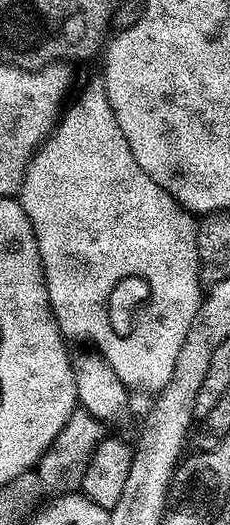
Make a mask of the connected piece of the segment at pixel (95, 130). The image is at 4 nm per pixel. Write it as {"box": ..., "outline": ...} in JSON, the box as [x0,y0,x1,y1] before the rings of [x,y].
{"box":[18,80,202,396],"outline":[[[96,80],[90,83],[77,96],[76,103],[70,106],[61,113],[56,125],[52,127],[51,134],[40,143],[36,153],[32,155],[18,201],[34,228],[34,240],[38,244],[44,269],[46,292],[60,333],[65,339],[71,341],[73,338],[76,342],[93,342],[100,349],[99,357],[108,363],[118,376],[118,380],[122,380],[122,384],[127,386],[129,391],[145,390],[150,396],[156,396],[170,384],[174,376],[178,356],[182,352],[182,346],[186,344],[186,336],[194,324],[202,301],[200,257],[196,239],[198,222],[178,203],[174,203],[173,206],[150,206],[150,198],[134,196],[134,176],[146,176],[146,172],[138,168],[138,160],[134,160],[134,152],[130,152],[130,144],[126,144],[126,136],[122,136],[122,128],[118,128],[118,120],[115,119],[115,112],[110,108],[110,100],[104,91],[103,81]]]}

